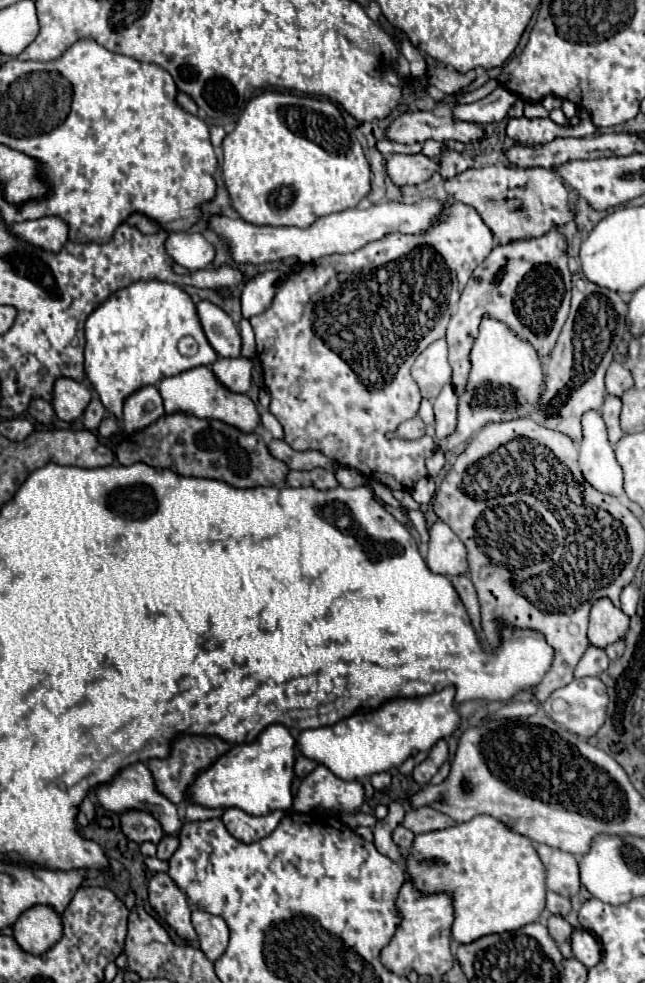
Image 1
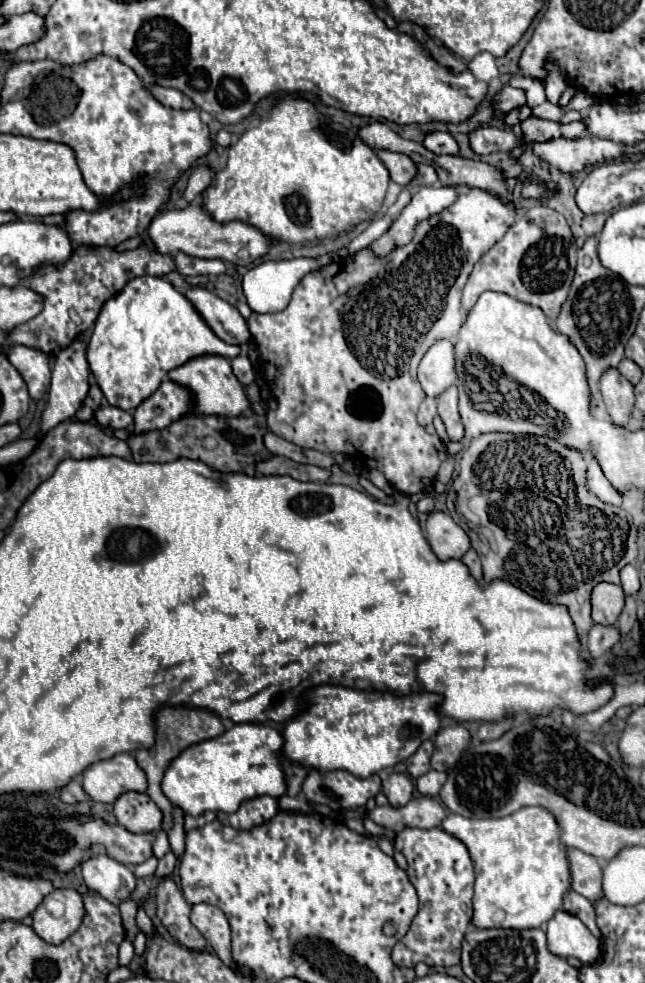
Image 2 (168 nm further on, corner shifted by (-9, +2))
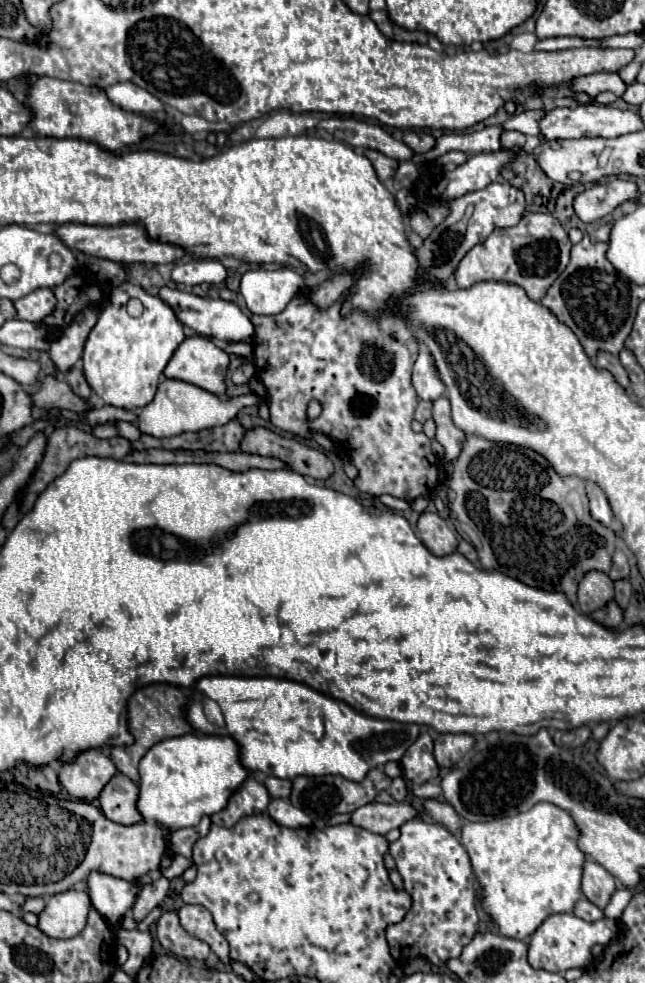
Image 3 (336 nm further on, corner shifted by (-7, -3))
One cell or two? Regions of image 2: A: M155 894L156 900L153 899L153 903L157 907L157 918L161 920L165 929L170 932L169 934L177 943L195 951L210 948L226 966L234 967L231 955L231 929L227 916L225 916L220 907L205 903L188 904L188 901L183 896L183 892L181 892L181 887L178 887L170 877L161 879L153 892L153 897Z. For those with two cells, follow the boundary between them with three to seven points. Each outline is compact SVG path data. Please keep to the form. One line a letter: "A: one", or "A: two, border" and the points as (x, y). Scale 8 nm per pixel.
A: two, border (192, 905), (189, 920), (206, 940), (208, 947)

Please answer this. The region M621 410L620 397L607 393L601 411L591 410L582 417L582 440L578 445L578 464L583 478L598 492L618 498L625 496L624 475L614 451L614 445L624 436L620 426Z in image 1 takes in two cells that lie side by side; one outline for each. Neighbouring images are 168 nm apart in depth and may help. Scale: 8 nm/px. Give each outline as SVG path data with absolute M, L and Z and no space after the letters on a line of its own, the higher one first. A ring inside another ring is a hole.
M606 394L600 415L604 421L608 433L609 443L617 444L619 439L624 436L620 426L620 414L622 410L622 400L620 397Z
M588 411L582 417L582 440L578 445L578 464L583 478L593 486L593 489L618 498L625 496L623 471L617 463L614 445L609 443L607 429L600 411Z

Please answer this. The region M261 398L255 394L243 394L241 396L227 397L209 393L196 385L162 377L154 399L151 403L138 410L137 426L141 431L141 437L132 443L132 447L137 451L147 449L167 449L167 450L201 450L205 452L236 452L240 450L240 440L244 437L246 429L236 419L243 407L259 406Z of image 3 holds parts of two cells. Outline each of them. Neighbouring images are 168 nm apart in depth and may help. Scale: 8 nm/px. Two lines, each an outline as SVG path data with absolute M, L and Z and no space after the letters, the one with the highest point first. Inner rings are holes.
M162 377L154 399L138 410L137 426L141 434L170 438L177 434L226 425L237 417L243 407L259 406L261 402L261 398L255 394L243 394L238 397L220 396L186 381Z
M235 418L226 425L219 425L200 431L177 434L170 438L157 438L141 434L132 447L137 451L147 449L201 450L205 452L236 452L240 450L240 440L246 429Z

